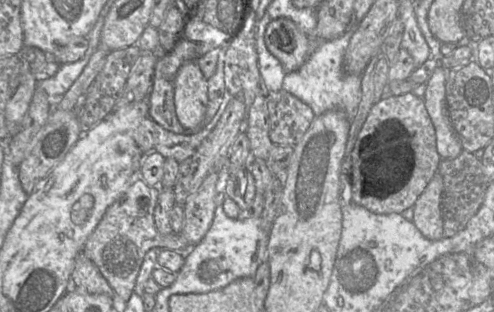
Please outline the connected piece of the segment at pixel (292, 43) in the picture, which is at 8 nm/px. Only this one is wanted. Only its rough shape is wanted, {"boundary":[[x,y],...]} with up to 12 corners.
{"boundary":[[292,20],[267,25],[264,41],[285,71],[315,47]]}

